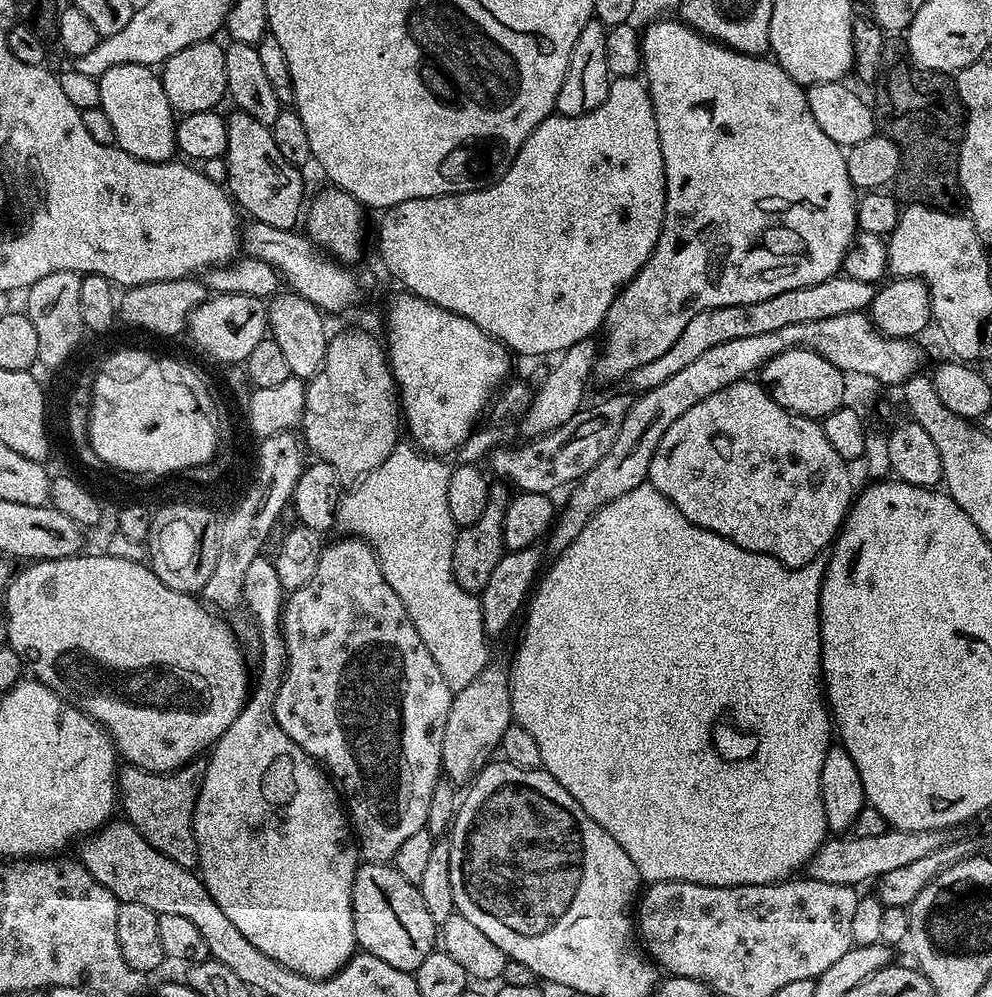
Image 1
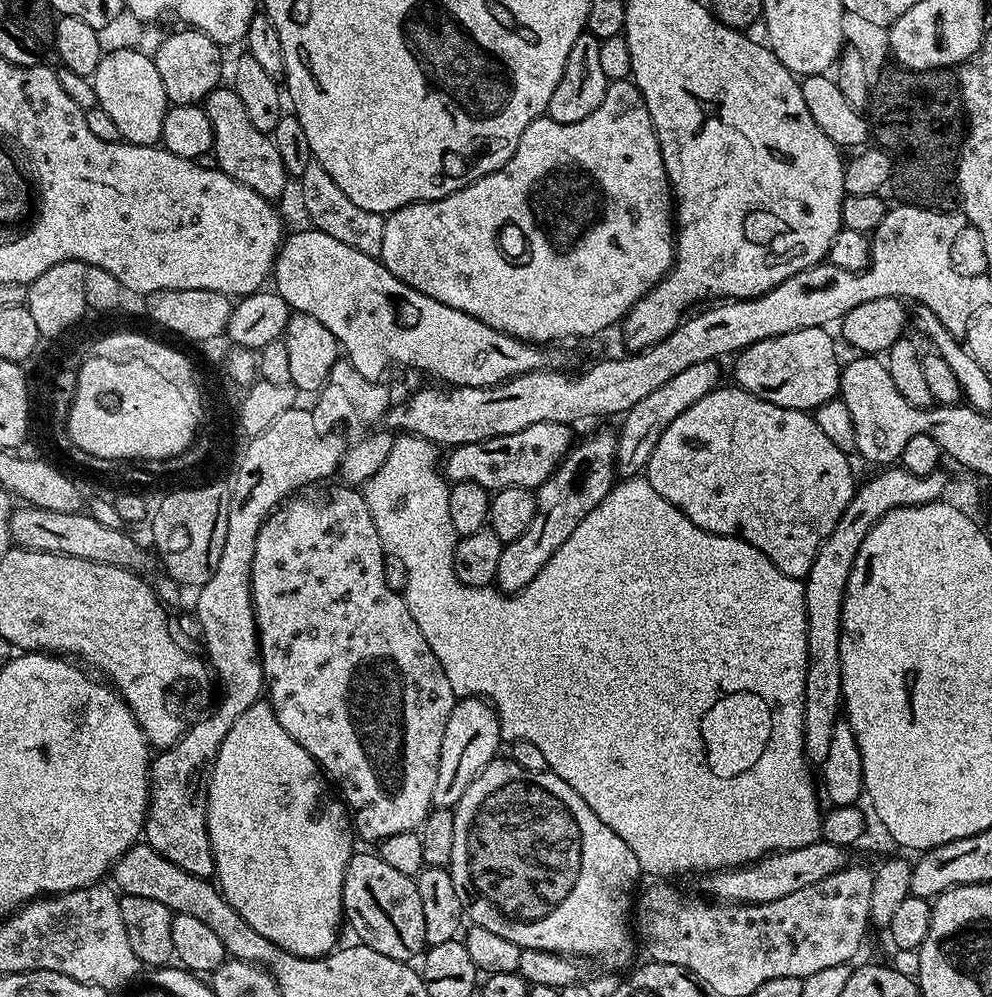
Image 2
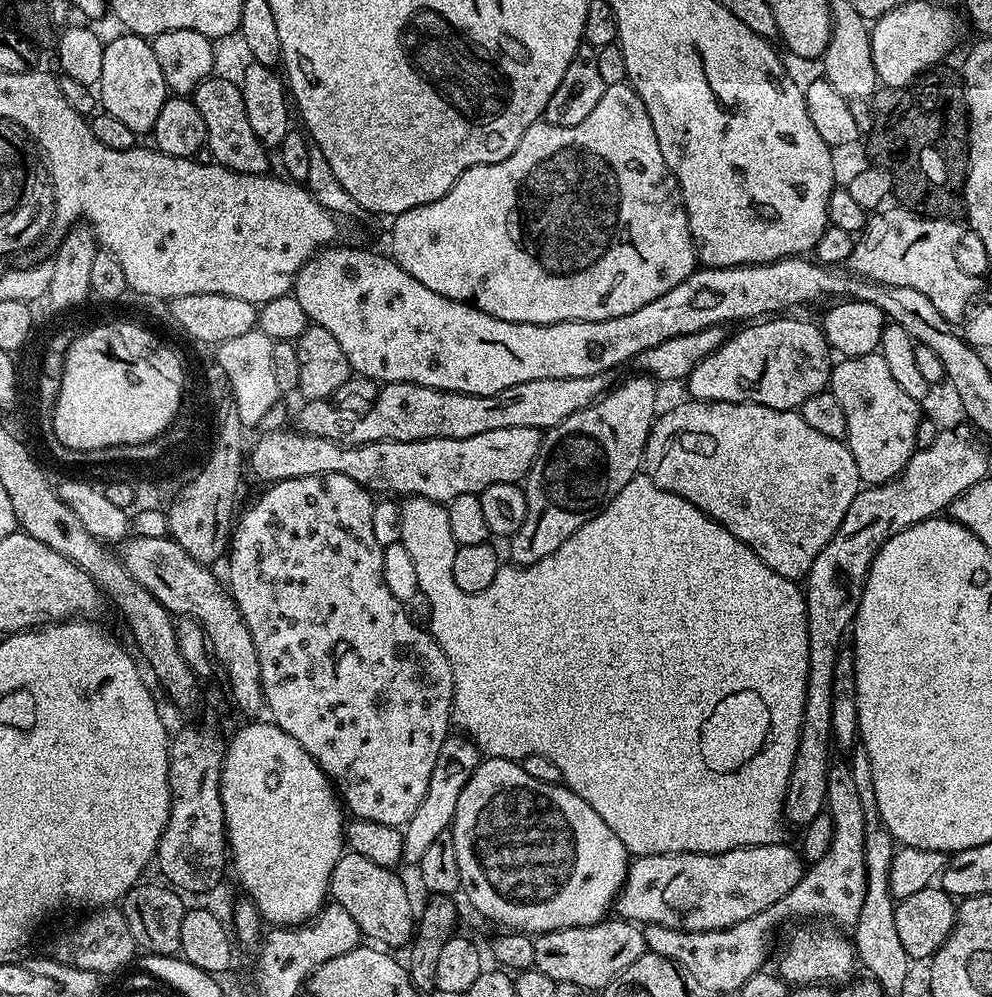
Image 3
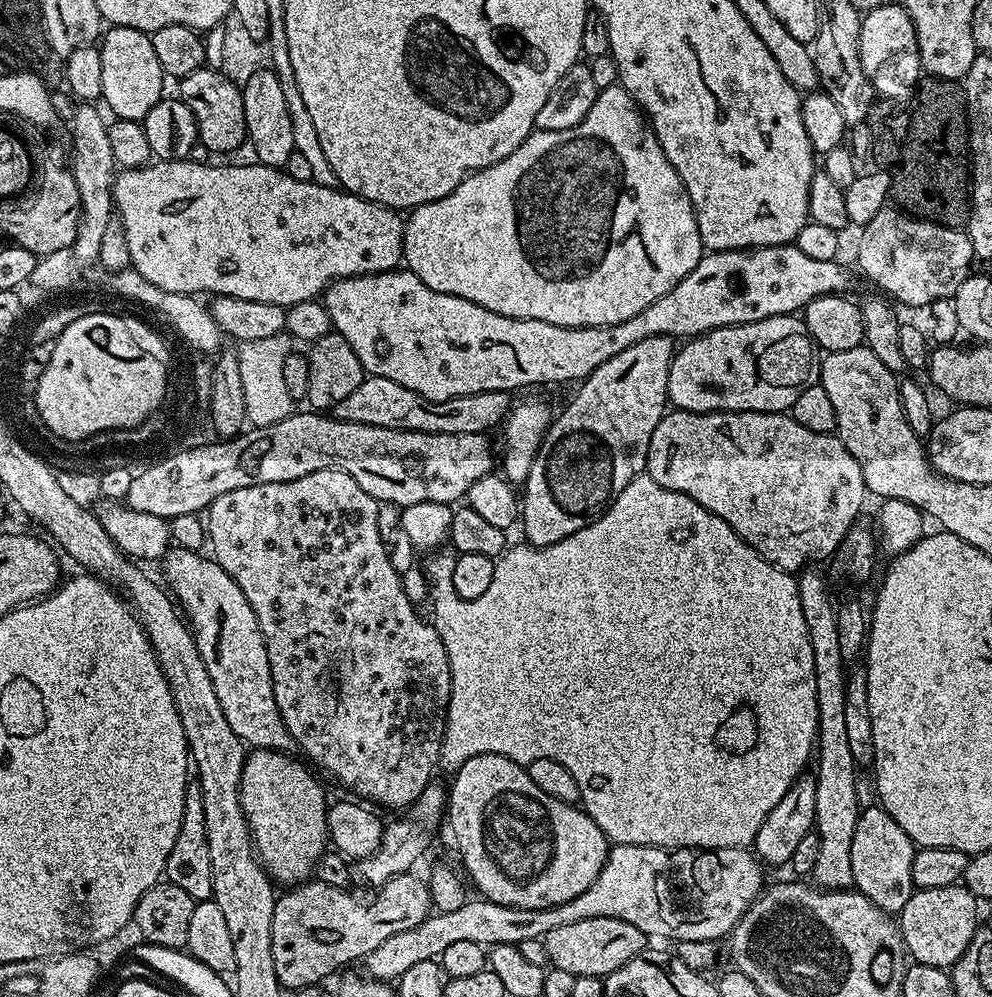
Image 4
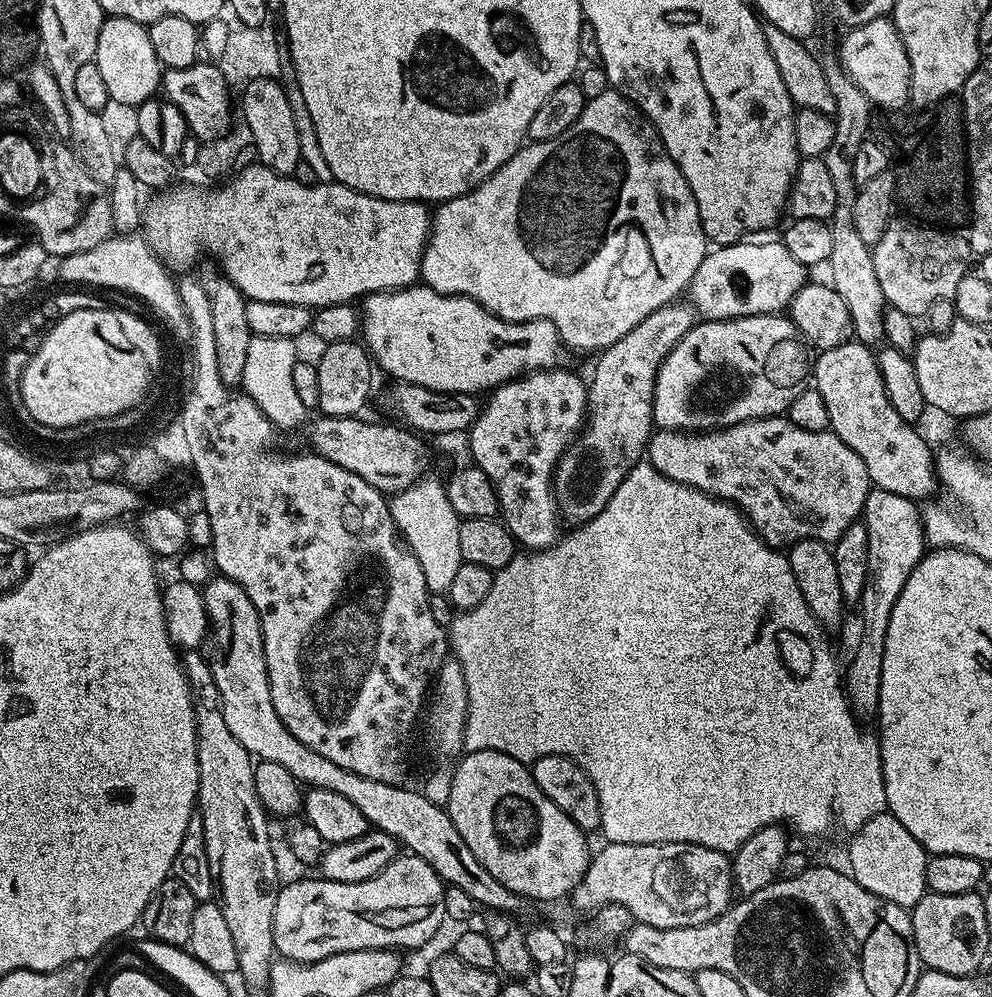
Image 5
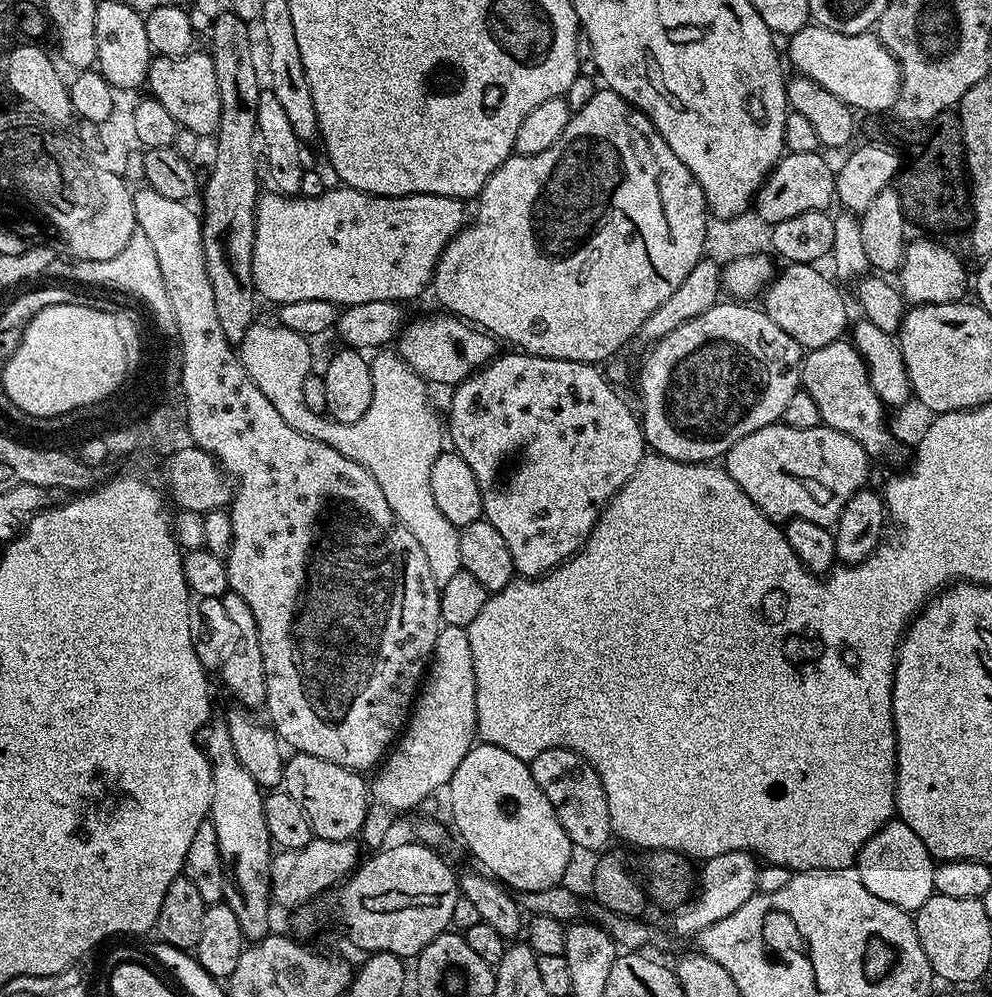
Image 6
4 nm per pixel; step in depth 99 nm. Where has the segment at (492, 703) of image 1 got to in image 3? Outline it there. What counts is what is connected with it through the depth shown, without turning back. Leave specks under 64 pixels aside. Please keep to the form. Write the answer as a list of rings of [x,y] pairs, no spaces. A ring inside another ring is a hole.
[[[463,734],[449,735],[444,741],[442,750],[438,754],[438,762],[434,762],[434,774],[430,774],[430,786],[414,814],[403,825],[404,833],[404,859],[405,865],[419,865],[422,854],[426,854],[427,848],[433,844],[438,834],[449,831],[452,819],[458,810],[458,794],[470,782],[474,770],[480,765],[482,753],[476,744]]]

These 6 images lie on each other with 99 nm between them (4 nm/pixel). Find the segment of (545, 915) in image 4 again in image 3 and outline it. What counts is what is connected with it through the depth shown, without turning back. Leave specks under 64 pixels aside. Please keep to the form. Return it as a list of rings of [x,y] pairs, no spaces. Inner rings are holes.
[[[783,842],[755,844],[752,848],[735,848],[729,852],[671,852],[638,856],[629,863],[628,876],[614,901],[614,912],[619,919],[644,926],[657,924],[687,932],[722,930],[746,922],[746,918],[754,918],[754,914],[762,914],[762,910],[786,898],[786,894],[798,886],[805,871],[801,853],[795,847],[787,848]]]

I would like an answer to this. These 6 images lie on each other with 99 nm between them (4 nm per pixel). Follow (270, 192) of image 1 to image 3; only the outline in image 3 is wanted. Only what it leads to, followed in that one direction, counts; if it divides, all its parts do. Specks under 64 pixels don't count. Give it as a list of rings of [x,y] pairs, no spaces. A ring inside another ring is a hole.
[[[211,75],[197,86],[190,98],[198,106],[202,122],[206,122],[207,145],[214,152],[216,163],[242,174],[262,176],[269,171],[269,149],[258,142],[258,134],[254,134],[250,118],[246,118],[246,102],[242,102],[239,84]]]

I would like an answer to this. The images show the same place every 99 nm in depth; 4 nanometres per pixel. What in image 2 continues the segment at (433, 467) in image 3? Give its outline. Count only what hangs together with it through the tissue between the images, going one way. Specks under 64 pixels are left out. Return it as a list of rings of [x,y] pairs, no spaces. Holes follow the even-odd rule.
[[[538,422],[534,426],[526,426],[526,430],[518,430],[518,434],[502,434],[494,438],[486,438],[482,442],[473,444],[457,444],[442,464],[442,471],[452,484],[458,482],[474,482],[478,486],[489,490],[502,488],[530,488],[537,489],[550,478],[550,474],[560,465],[569,448],[574,443],[573,429],[558,422]]]

